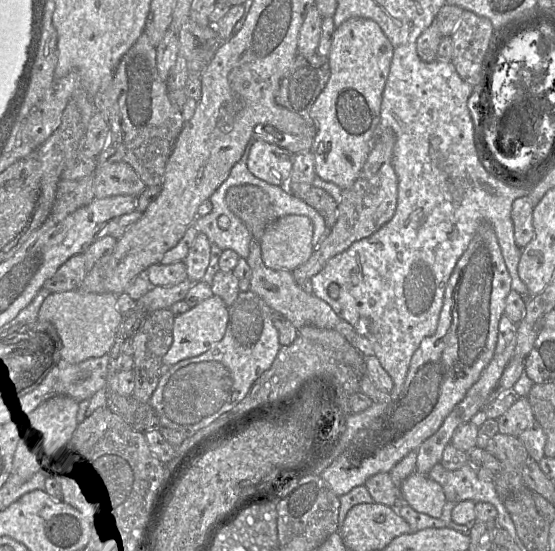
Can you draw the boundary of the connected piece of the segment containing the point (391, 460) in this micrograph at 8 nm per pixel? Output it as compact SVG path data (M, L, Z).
M482 223L456 263L445 289L436 332L425 337L414 352L400 395L388 404L379 417L360 430L345 450L321 471L320 476L336 496L340 497L354 487L364 485L368 478L377 473L389 473L408 453L417 451L427 438L438 431L446 417L463 400L492 360L497 344L499 321L504 314L505 300L511 290L511 276L495 231L489 223Z

